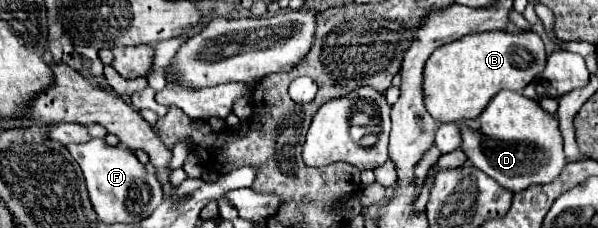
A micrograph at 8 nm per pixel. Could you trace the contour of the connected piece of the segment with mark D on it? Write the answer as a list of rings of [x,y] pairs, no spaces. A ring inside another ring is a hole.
[[[498,92],[488,108],[476,120],[464,120],[460,130],[468,160],[510,192],[522,192],[528,186],[552,182],[568,164],[558,116],[548,114],[536,100],[518,92]]]

